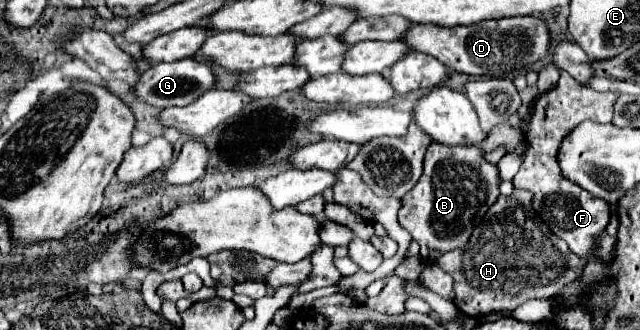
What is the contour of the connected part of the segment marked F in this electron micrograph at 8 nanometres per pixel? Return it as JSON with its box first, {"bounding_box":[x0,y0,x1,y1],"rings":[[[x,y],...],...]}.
{"bounding_box":[509,72,619,258],"rings":[[[561,72],[559,84],[535,100],[537,104],[533,106],[527,124],[519,118],[519,112],[515,112],[509,118],[511,126],[521,128],[525,138],[523,142],[527,148],[519,172],[513,176],[513,186],[525,188],[527,192],[533,194],[531,200],[533,210],[553,230],[553,234],[563,238],[569,244],[571,252],[575,252],[581,258],[593,258],[595,236],[605,230],[609,220],[609,204],[601,198],[591,196],[587,190],[567,180],[559,172],[555,152],[559,150],[563,136],[583,120],[593,118],[595,122],[611,122],[611,108],[615,104],[615,96],[619,96],[619,92],[595,92],[575,82],[571,76],[567,76],[567,72]]]}

